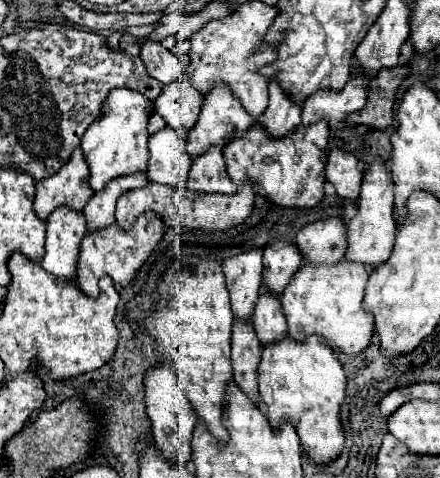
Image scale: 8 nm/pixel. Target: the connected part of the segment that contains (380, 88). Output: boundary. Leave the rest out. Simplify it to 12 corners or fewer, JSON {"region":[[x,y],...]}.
{"region":[[407,66],[383,68],[369,80],[363,110],[349,124],[385,130],[393,122],[397,86]]}

